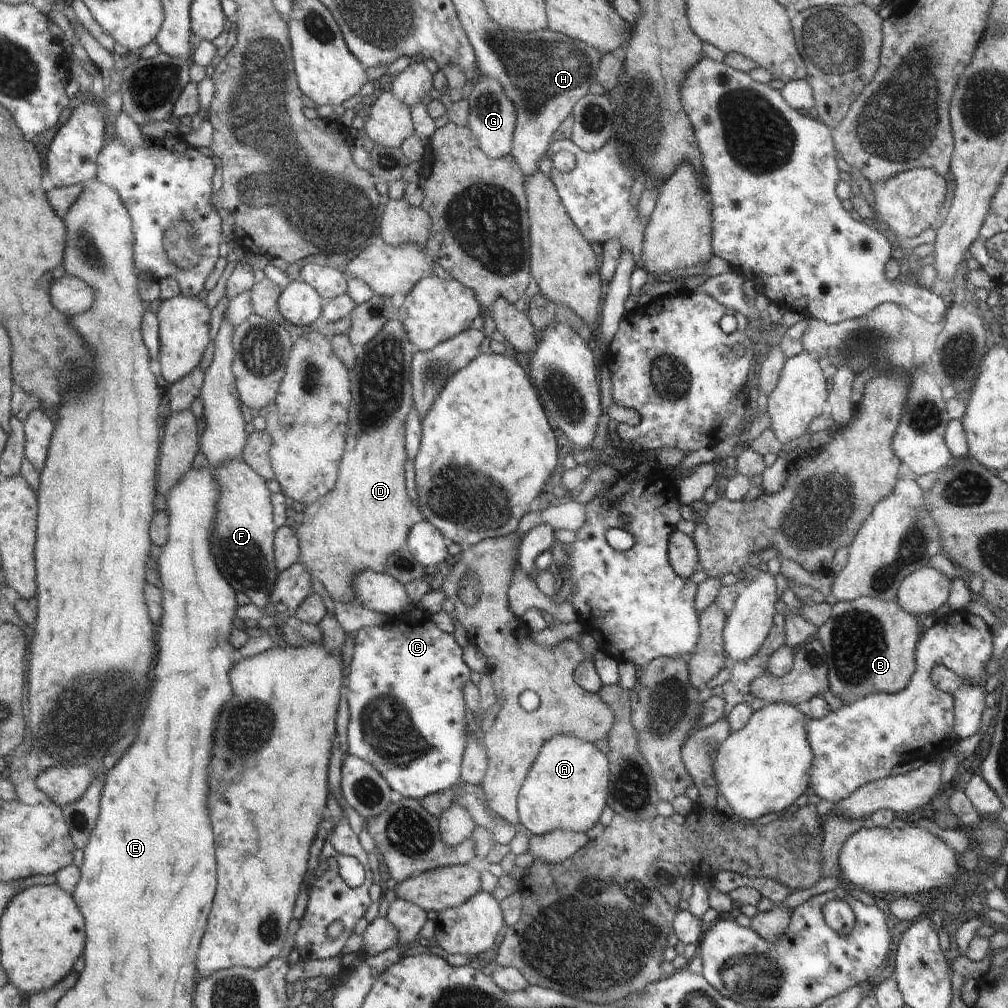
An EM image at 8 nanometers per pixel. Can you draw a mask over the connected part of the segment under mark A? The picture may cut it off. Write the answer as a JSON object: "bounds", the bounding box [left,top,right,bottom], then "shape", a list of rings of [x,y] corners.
{"bounds":[518,733,610,835],"shape":[[[568,733],[555,735],[556,738],[548,739],[548,746],[544,746],[544,750],[539,750],[540,762],[536,762],[536,770],[532,770],[532,774],[527,774],[528,782],[523,782],[524,794],[518,796],[519,822],[534,835],[543,835],[556,829],[586,833],[598,822],[606,806],[610,782],[609,760],[594,743],[586,739]]]}

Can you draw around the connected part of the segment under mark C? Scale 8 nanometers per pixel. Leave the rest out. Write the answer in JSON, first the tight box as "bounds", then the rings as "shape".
{"bounds":[346,612,476,800],"shape":[[[428,612],[425,613],[424,622],[420,622],[420,618],[416,618],[416,622],[412,622],[406,615],[403,617],[395,615],[391,625],[362,627],[354,638],[354,654],[352,654],[352,661],[350,662],[348,690],[346,691],[350,711],[348,754],[369,762],[384,777],[388,786],[398,793],[399,797],[416,800],[431,794],[443,793],[448,789],[455,789],[456,785],[464,786],[465,784],[462,780],[462,762],[467,748],[466,730],[472,730],[472,726],[468,726],[468,718],[465,717],[467,705],[463,692],[464,684],[472,682],[472,678],[476,678],[476,670],[472,670],[472,666],[468,666],[468,658],[464,658],[464,642],[460,642],[460,638],[456,638],[456,634],[450,634],[448,630],[444,630],[444,626],[437,626],[431,619],[432,615]]]}

